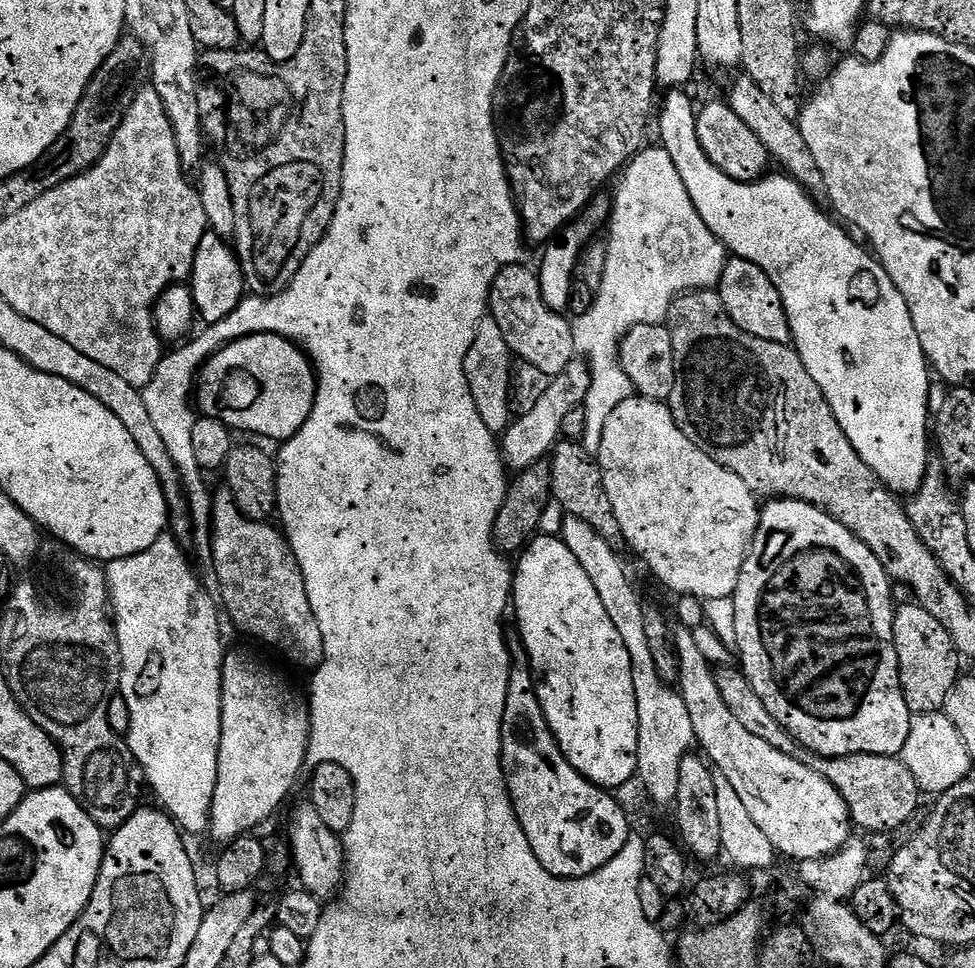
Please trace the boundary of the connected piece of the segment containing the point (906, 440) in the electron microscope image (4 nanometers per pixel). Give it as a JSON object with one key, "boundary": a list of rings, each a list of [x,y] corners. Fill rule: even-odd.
{"boundary":[[[672,90],[665,95],[668,97],[665,98],[664,109],[660,112],[659,143],[666,150],[666,154],[670,154],[670,162],[674,162],[678,175],[682,177],[682,182],[686,186],[686,194],[690,194],[690,202],[694,202],[694,210],[698,210],[702,222],[706,222],[708,229],[719,238],[724,244],[725,249],[733,257],[746,262],[754,262],[754,266],[761,268],[766,274],[766,278],[770,278],[770,282],[774,282],[774,286],[784,303],[786,318],[790,322],[790,330],[792,331],[792,344],[802,358],[802,366],[806,366],[806,370],[810,370],[810,378],[814,378],[814,382],[818,382],[818,386],[822,390],[830,410],[834,410],[834,418],[838,418],[838,426],[842,426],[842,434],[846,434],[846,438],[850,438],[850,446],[854,446],[854,450],[858,450],[858,458],[862,458],[862,462],[866,462],[866,466],[870,466],[870,470],[874,470],[876,477],[882,481],[889,492],[897,494],[916,492],[922,486],[925,476],[928,475],[930,463],[930,457],[928,457],[928,444],[930,448],[928,372],[930,376],[930,365],[924,356],[922,342],[918,342],[918,330],[914,330],[914,318],[910,314],[906,298],[902,298],[898,286],[894,286],[890,274],[886,274],[886,270],[882,267],[880,261],[876,259],[875,255],[867,247],[864,247],[865,249],[859,248],[839,228],[841,225],[831,215],[828,217],[824,213],[825,209],[805,192],[804,187],[797,180],[793,180],[787,174],[779,174],[780,176],[768,174],[759,180],[753,180],[751,184],[744,184],[742,181],[730,178],[722,170],[715,168],[710,162],[710,158],[706,158],[706,154],[698,142],[698,130],[696,129],[697,109],[695,107],[692,108],[692,100],[684,92],[687,91]]]}

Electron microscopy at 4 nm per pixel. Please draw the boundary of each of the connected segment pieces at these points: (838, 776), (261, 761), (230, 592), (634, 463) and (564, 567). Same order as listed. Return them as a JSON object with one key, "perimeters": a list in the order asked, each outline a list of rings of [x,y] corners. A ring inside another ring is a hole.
{"perimeters":[[[[720,666],[715,669],[714,675],[718,694],[722,694],[722,702],[726,702],[730,714],[734,714],[734,718],[738,718],[738,722],[742,722],[742,726],[746,726],[746,730],[750,730],[750,734],[762,738],[762,742],[770,742],[770,746],[774,746],[774,750],[782,750],[782,754],[810,766],[810,770],[814,770],[818,774],[822,774],[822,778],[826,778],[826,782],[830,782],[830,786],[834,786],[834,790],[838,790],[838,794],[842,794],[848,807],[848,813],[852,816],[853,825],[857,829],[865,828],[865,833],[868,834],[892,832],[896,827],[902,826],[903,823],[911,819],[921,807],[921,790],[914,782],[914,774],[910,774],[910,770],[904,765],[903,759],[895,756],[879,756],[878,754],[854,754],[853,756],[831,758],[815,756],[807,748],[803,748],[780,725],[778,718],[774,718],[774,714],[770,714],[770,710],[766,710],[766,706],[762,706],[762,698],[758,698],[758,694],[754,694],[750,682],[739,667]]],[[[229,651],[222,670],[222,742],[218,760],[218,782],[212,803],[210,836],[223,842],[237,840],[268,820],[292,792],[300,771],[306,768],[310,708],[292,693],[292,688],[260,660],[244,652]]],[[[221,490],[220,493],[218,491],[215,493],[214,499],[212,501],[212,527],[210,529],[210,535],[212,538],[211,567],[214,569],[214,571],[216,573],[216,577],[218,578],[218,582],[220,583],[220,590],[219,590],[218,596],[219,596],[219,599],[222,601],[223,611],[226,613],[226,616],[227,616],[226,611],[228,611],[228,616],[230,619],[232,619],[232,624],[234,627],[237,628],[238,631],[245,632],[246,635],[253,636],[254,639],[261,640],[261,642],[264,644],[269,644],[269,646],[272,647],[274,651],[281,652],[281,654],[284,655],[286,659],[293,660],[293,662],[296,664],[305,664],[305,666],[308,667],[309,670],[315,670],[315,669],[319,668],[320,664],[324,660],[324,639],[322,638],[322,630],[318,626],[318,622],[316,621],[316,615],[314,614],[314,610],[312,609],[312,607],[310,606],[310,602],[308,601],[308,591],[306,590],[306,586],[304,585],[304,576],[302,573],[300,573],[300,568],[298,567],[298,565],[296,565],[296,556],[292,552],[291,543],[289,543],[289,541],[286,539],[283,531],[281,531],[281,529],[279,527],[271,528],[270,525],[271,525],[271,523],[268,523],[268,522],[265,522],[262,520],[252,520],[252,519],[250,519],[249,516],[245,516],[244,511],[242,509],[240,509],[240,507],[238,507],[236,505],[236,501],[233,500],[231,492],[229,492],[227,490]]],[[[633,394],[629,400],[619,404],[614,410],[614,414],[610,414],[610,418],[606,418],[606,426],[602,430],[598,463],[602,474],[602,482],[606,486],[606,498],[610,498],[610,506],[614,506],[614,518],[620,527],[619,535],[624,536],[625,542],[644,559],[645,566],[670,591],[676,592],[677,597],[696,596],[699,600],[705,602],[711,602],[714,598],[731,598],[736,593],[744,559],[752,550],[752,539],[756,537],[756,531],[760,525],[761,505],[758,503],[756,493],[750,490],[750,486],[746,486],[746,482],[742,482],[742,478],[738,478],[738,474],[734,474],[723,468],[718,462],[714,462],[714,458],[710,458],[694,441],[686,438],[686,434],[682,434],[682,430],[674,422],[667,403],[647,400],[644,396]]],[[[540,534],[535,537],[519,553],[518,559],[514,564],[514,575],[512,578],[511,603],[516,608],[516,620],[520,623],[520,636],[524,650],[528,654],[528,662],[532,666],[532,675],[536,681],[535,703],[538,705],[538,712],[544,715],[544,720],[548,723],[548,728],[552,731],[552,736],[556,739],[556,744],[560,747],[563,759],[574,770],[578,770],[587,778],[591,784],[596,784],[605,790],[617,790],[628,779],[635,777],[638,772],[638,702],[634,698],[634,674],[630,666],[630,650],[626,650],[626,642],[622,634],[618,634],[618,626],[610,622],[610,614],[606,614],[606,606],[602,606],[602,598],[598,598],[598,590],[594,590],[594,582],[590,582],[590,574],[582,570],[582,562],[570,554],[570,550],[560,539],[559,535],[544,536]]]]}

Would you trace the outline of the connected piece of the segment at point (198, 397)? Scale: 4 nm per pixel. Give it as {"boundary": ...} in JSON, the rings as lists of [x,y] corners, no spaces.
{"boundary":[[[272,332],[254,334],[220,348],[209,357],[195,381],[194,400],[203,415],[220,420],[237,433],[253,432],[268,440],[288,440],[296,431],[301,431],[306,418],[310,418],[310,410],[316,401],[316,373],[300,345]]]}

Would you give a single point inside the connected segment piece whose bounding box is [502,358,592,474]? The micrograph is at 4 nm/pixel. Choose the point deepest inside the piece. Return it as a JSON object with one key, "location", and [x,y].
{"location":[529,438]}

